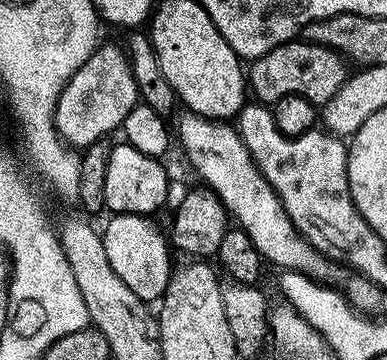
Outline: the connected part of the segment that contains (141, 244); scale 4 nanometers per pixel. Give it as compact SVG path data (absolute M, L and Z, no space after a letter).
M118 213L108 218L110 221L103 228L103 240L107 259L111 267L115 267L115 275L139 295L146 303L160 302L165 296L165 288L169 282L171 264L169 265L170 246L167 237L152 225L150 218L136 213Z

